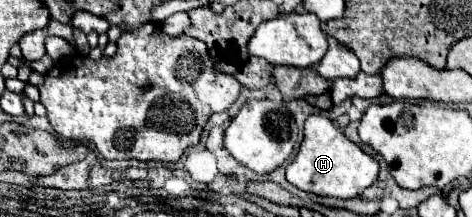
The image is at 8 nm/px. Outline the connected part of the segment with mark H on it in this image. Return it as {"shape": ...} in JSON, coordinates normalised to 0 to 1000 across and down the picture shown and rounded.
{"shape":[[[657,530],[644,576],[644,641],[627,733],[606,770],[606,825],[653,889],[742,917],[767,899],[801,816],[801,742],[746,659],[720,585],[682,530]]]}

